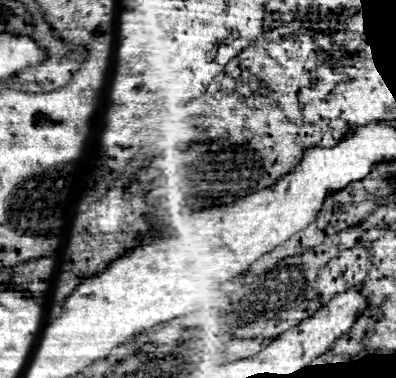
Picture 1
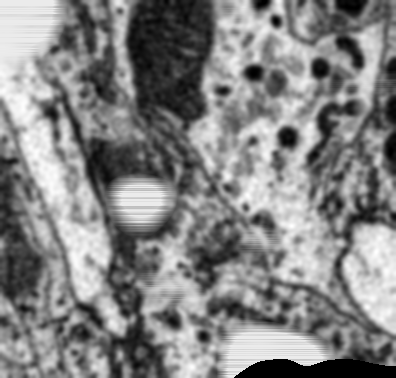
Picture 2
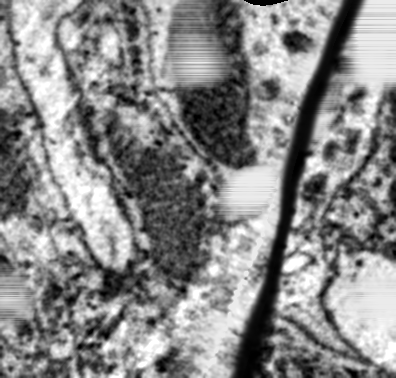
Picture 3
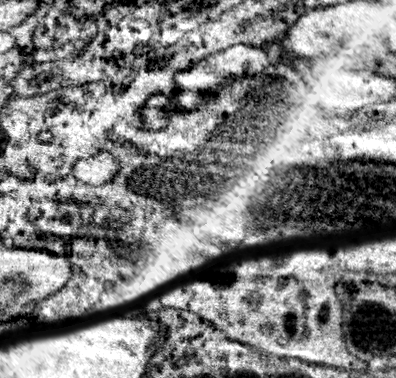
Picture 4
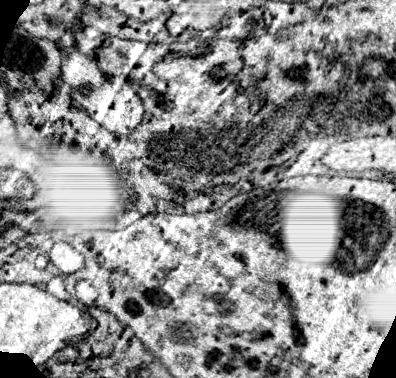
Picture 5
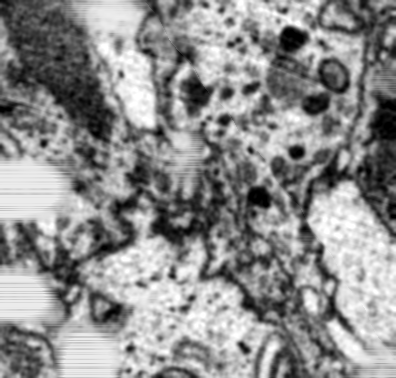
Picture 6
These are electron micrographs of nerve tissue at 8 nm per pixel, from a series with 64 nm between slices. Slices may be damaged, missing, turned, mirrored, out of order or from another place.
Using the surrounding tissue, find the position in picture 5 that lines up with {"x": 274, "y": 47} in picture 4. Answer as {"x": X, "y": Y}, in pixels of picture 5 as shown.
{"x": 329, "y": 74}

